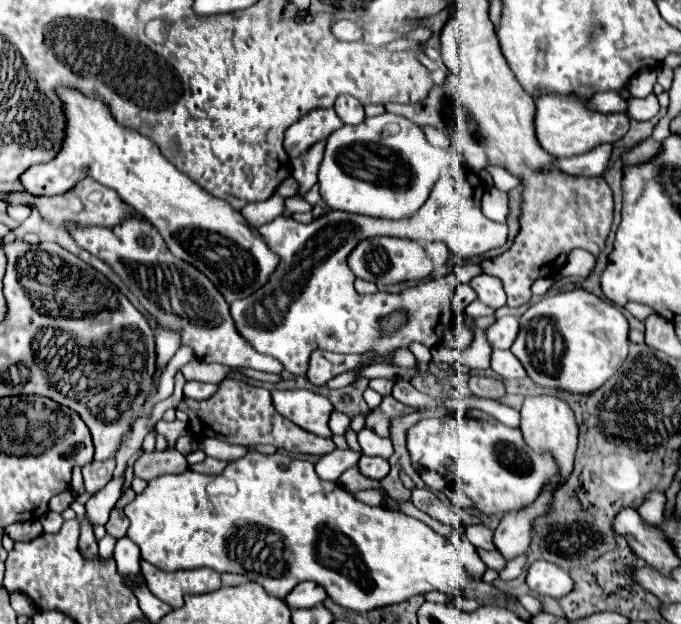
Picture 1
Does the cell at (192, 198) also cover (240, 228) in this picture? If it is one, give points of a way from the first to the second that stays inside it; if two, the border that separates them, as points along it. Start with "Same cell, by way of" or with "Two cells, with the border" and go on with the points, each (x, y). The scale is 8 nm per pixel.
Same cell, by way of (220, 223)

